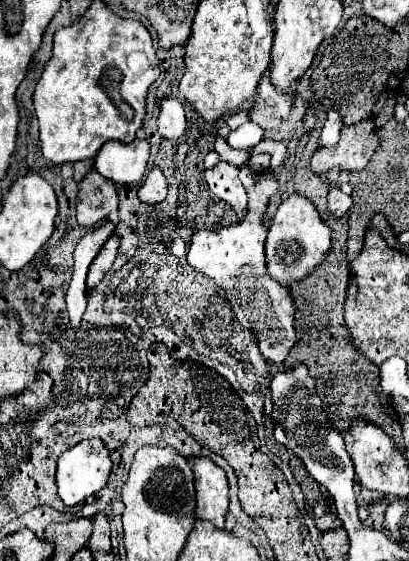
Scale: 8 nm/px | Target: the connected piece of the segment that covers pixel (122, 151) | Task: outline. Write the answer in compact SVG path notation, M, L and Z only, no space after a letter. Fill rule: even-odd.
M135 139L129 145L109 141L99 149L95 157L95 169L115 185L129 185L141 181L147 159L149 143L145 139Z

